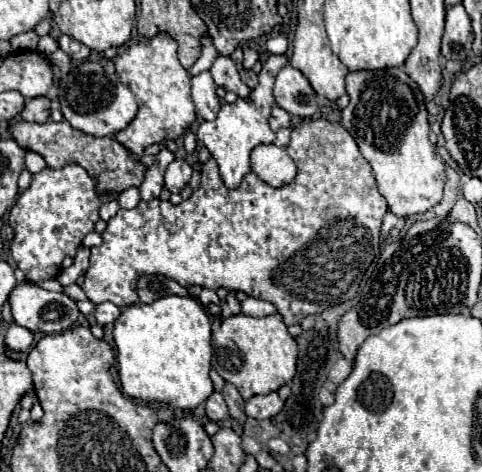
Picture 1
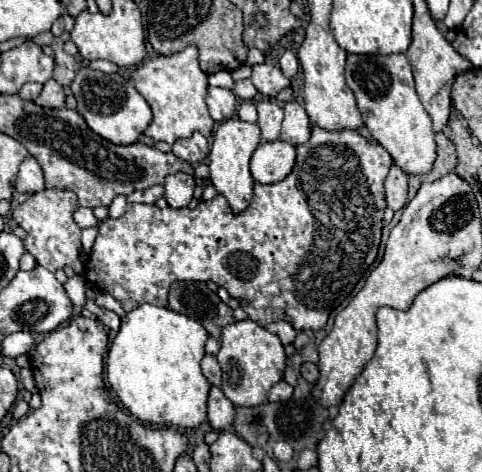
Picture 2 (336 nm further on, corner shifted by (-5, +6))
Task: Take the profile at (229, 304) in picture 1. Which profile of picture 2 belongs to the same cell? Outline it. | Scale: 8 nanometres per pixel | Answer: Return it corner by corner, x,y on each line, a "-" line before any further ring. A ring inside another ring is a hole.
179,281
171,285
169,307
177,313
199,321
213,339
221,339
221,329
233,323
233,311
225,305
217,293
209,291
205,283
197,281

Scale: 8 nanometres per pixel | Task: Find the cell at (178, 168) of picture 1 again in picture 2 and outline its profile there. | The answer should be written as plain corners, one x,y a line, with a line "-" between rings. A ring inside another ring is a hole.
173,173
165,179
165,201
169,207
187,207
189,201
193,199
193,189
195,189
195,179
193,175
185,173

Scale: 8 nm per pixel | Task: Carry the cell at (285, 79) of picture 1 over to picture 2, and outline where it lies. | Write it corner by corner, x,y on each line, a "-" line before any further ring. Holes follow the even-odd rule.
271,63
255,65
251,81
253,81
253,85
257,87
257,91
263,97
275,97
281,89
285,89
287,85
291,85
291,81
281,73
281,69
277,69

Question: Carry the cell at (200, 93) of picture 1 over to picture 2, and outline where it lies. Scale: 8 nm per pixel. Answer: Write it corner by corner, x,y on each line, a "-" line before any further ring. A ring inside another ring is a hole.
209,87
207,107
209,107
209,115
213,117
213,121
221,123
221,121
233,117
233,113
237,109
237,97
229,89

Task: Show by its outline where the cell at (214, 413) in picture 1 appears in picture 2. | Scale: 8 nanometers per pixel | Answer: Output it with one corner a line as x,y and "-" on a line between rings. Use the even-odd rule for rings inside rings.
211,387
211,391
209,391
207,417
209,417
209,425
215,431
225,431
233,425
235,407
231,401
227,401
227,397
221,393
219,387

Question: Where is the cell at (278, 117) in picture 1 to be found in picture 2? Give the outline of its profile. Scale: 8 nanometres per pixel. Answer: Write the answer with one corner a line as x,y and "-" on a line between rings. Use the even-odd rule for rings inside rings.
263,99
257,103
257,111
259,111
259,129
261,129
261,139
263,141
275,141
279,137
281,131
281,121
283,121
283,107

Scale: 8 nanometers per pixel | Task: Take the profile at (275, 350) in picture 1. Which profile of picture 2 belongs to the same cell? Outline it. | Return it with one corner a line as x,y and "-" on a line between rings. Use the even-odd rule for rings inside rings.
235,321
227,325
221,333
221,349
217,361
223,371
221,391
223,395
239,407
257,407
267,401
269,389
283,379
285,371
285,351
277,335
269,333
265,327
259,327
255,321

